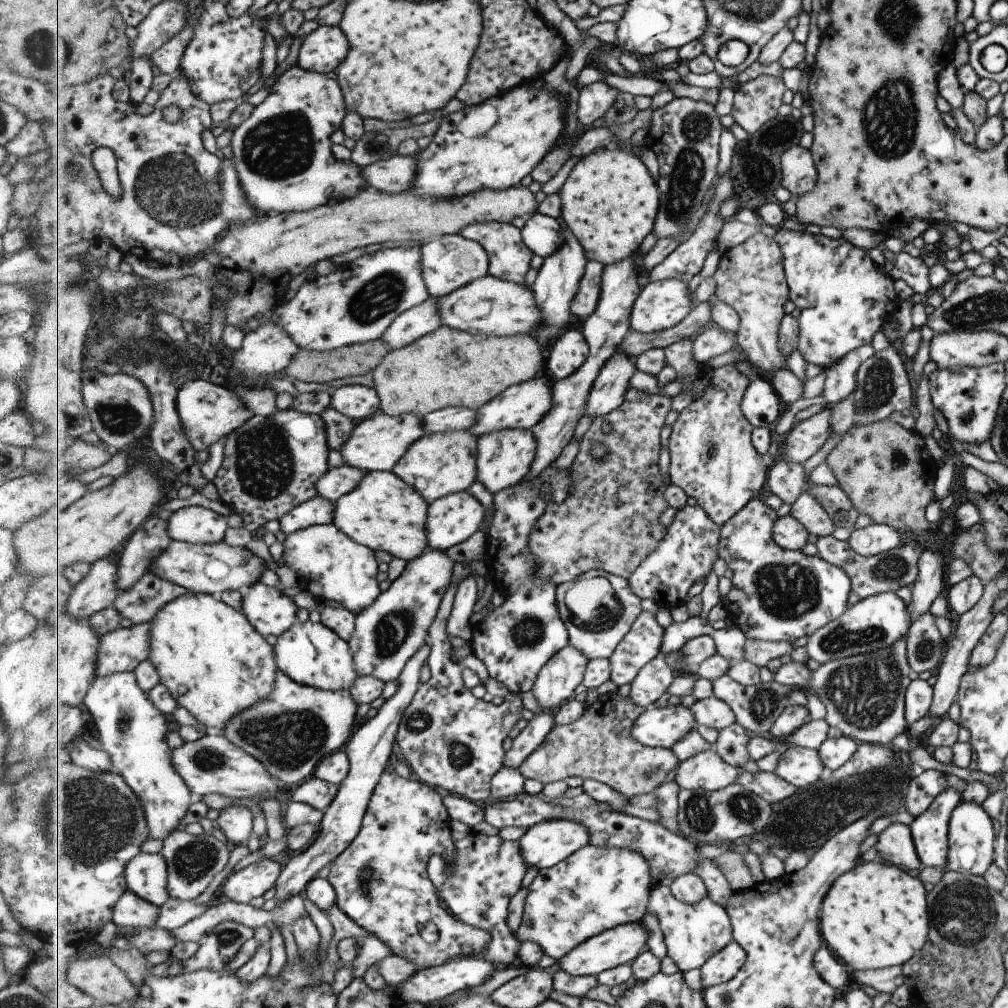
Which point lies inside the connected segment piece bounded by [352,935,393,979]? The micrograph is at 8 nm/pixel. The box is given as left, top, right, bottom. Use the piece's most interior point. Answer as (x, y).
(371, 950)

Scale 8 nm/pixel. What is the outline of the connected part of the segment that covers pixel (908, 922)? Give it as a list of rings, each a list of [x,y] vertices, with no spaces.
[[[876,859],[838,876],[822,900],[819,920],[823,945],[850,970],[901,966],[928,935],[926,892],[922,882]]]

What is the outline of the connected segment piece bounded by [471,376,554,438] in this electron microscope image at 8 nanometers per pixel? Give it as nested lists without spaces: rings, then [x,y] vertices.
[[[539,376],[525,383],[517,383],[478,408],[478,418],[471,432],[480,436],[510,428],[532,429],[551,410],[554,403],[554,384],[545,376]]]

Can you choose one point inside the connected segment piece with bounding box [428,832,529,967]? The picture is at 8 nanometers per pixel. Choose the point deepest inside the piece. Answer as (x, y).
(488, 872)

